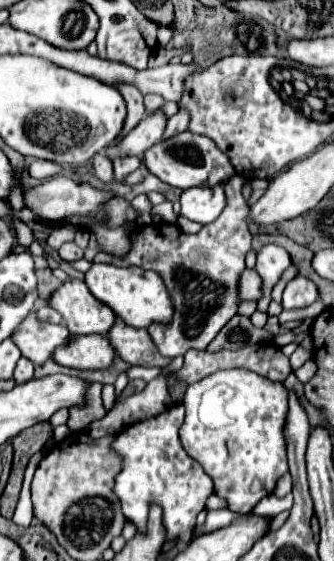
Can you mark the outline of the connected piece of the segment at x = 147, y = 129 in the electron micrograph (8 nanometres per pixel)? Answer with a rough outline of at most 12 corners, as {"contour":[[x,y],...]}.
{"contour":[[158,108],[146,114],[120,144],[106,150],[110,160],[142,156],[162,140],[168,116]]}

